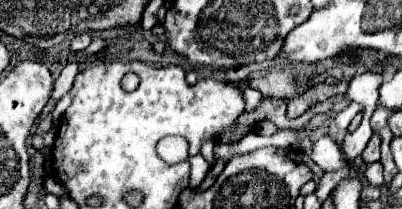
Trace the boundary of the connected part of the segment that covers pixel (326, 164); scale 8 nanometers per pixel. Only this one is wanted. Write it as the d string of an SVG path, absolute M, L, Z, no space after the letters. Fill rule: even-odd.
M323 135L323 137L319 137L319 139L313 141L311 159L313 159L313 163L319 165L323 171L335 171L335 169L341 169L341 167L349 165L349 163L345 163L345 161L341 159L341 149L339 149L339 145L337 145L331 137L327 137L327 135Z

